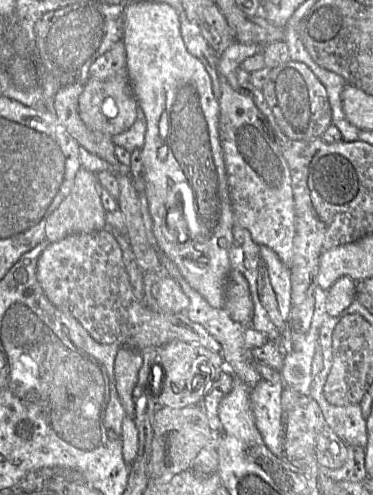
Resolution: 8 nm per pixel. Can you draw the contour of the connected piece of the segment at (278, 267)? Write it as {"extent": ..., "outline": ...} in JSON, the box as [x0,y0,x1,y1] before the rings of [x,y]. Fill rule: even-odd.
{"extent":[260,246,292,320],"outline":[[[261,246],[260,262],[269,272],[270,282],[276,294],[278,309],[283,320],[287,320],[292,308],[291,270],[287,267],[272,249]]]}

